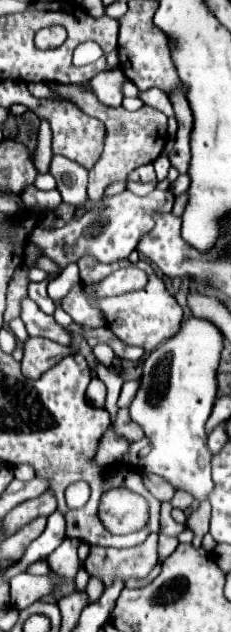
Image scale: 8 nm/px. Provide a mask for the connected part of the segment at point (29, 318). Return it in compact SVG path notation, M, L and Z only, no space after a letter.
M29 298L23 300L21 304L21 320L25 322L25 328L29 332L29 336L41 336L41 338L49 338L53 342L71 346L71 334L55 322L53 316L43 314Z

